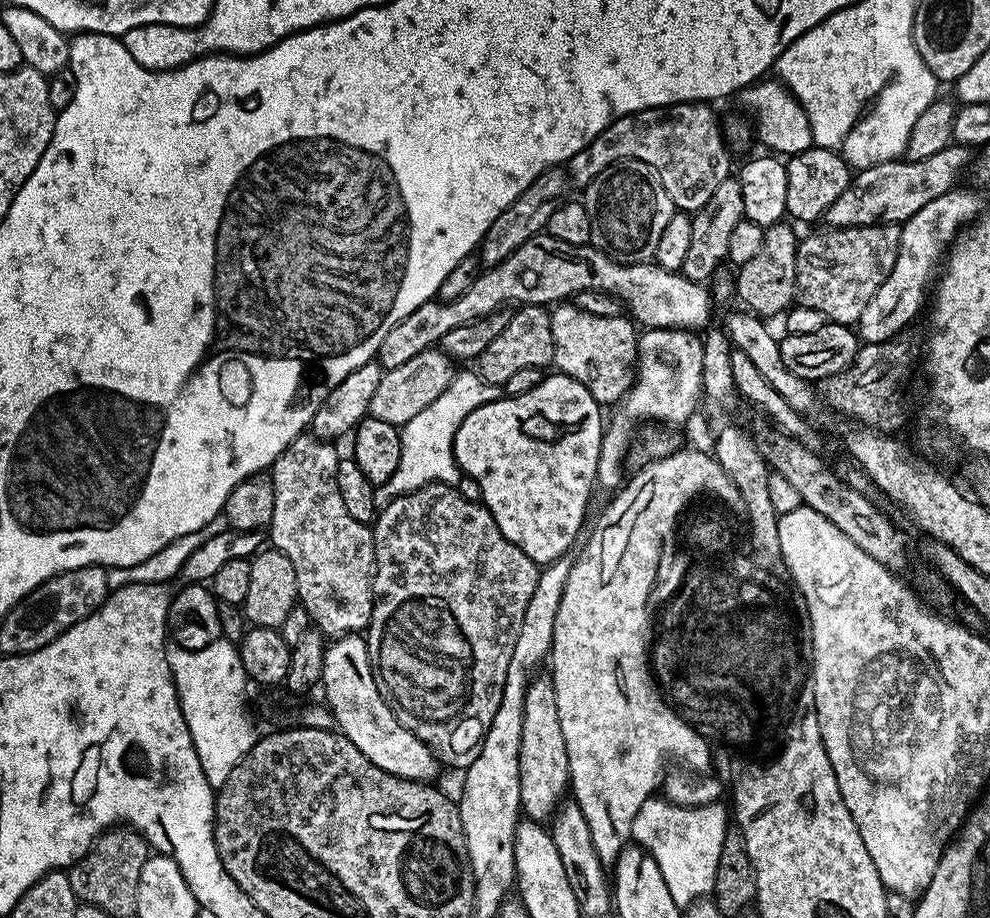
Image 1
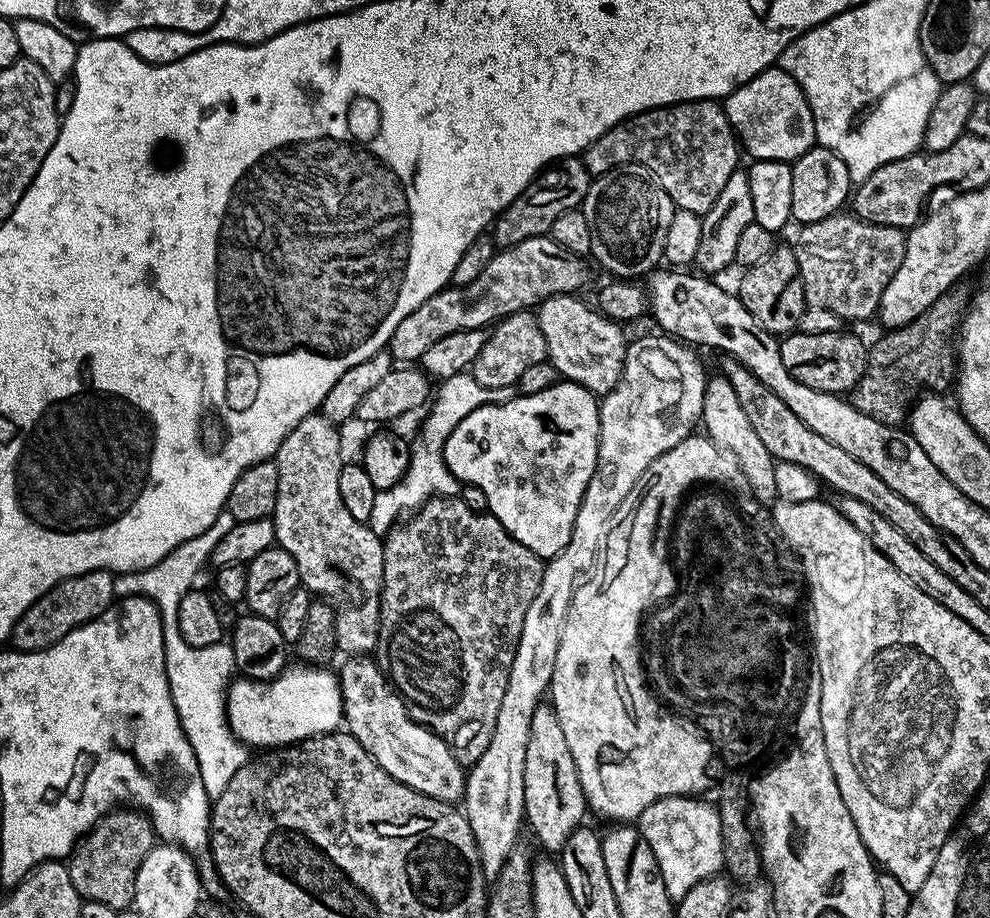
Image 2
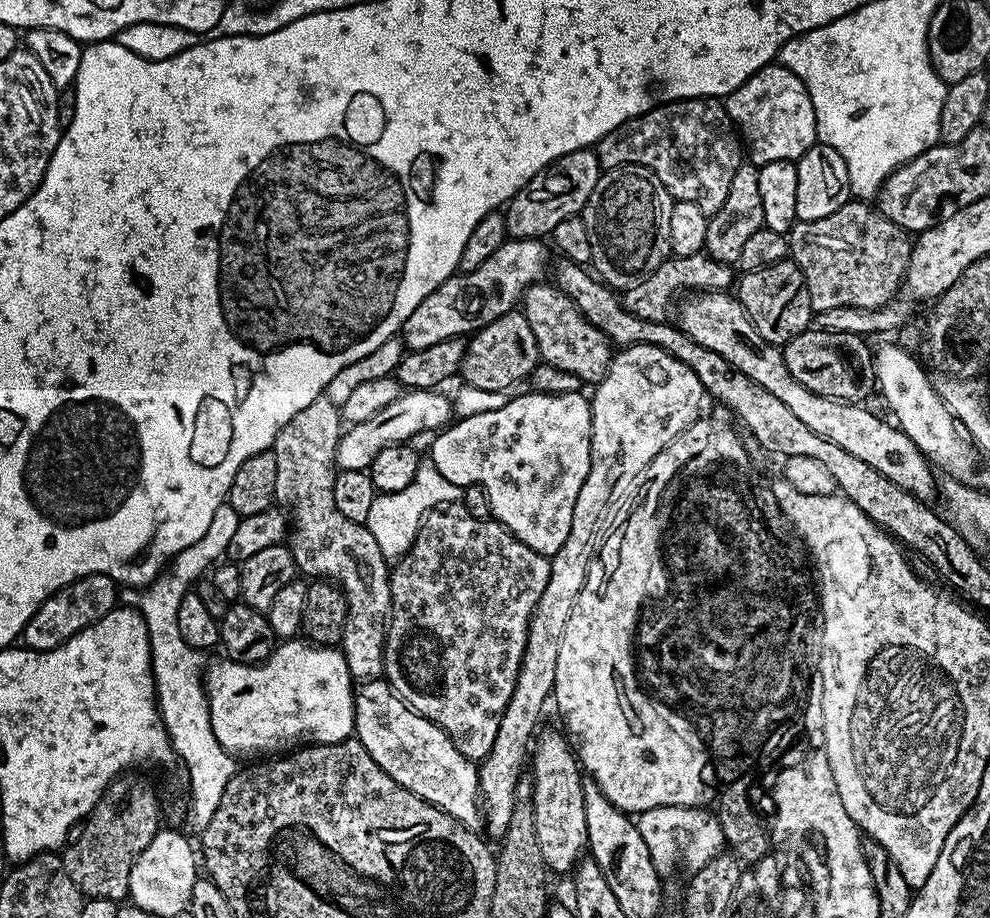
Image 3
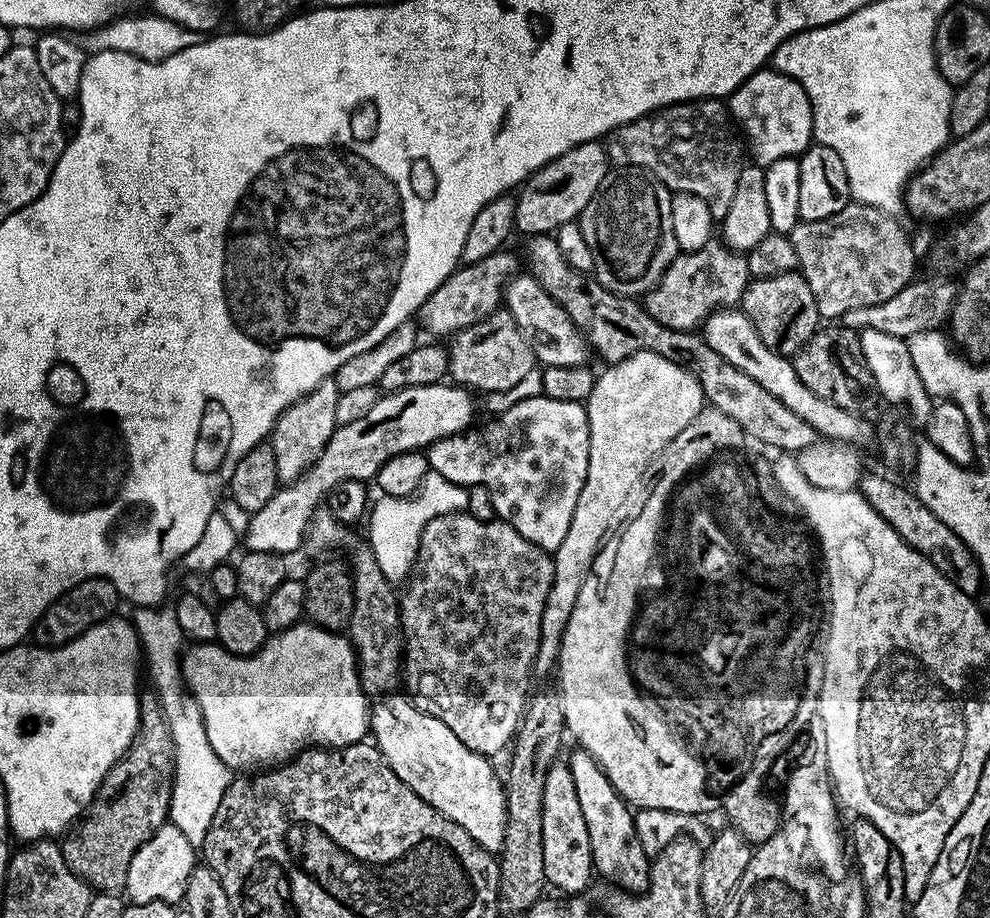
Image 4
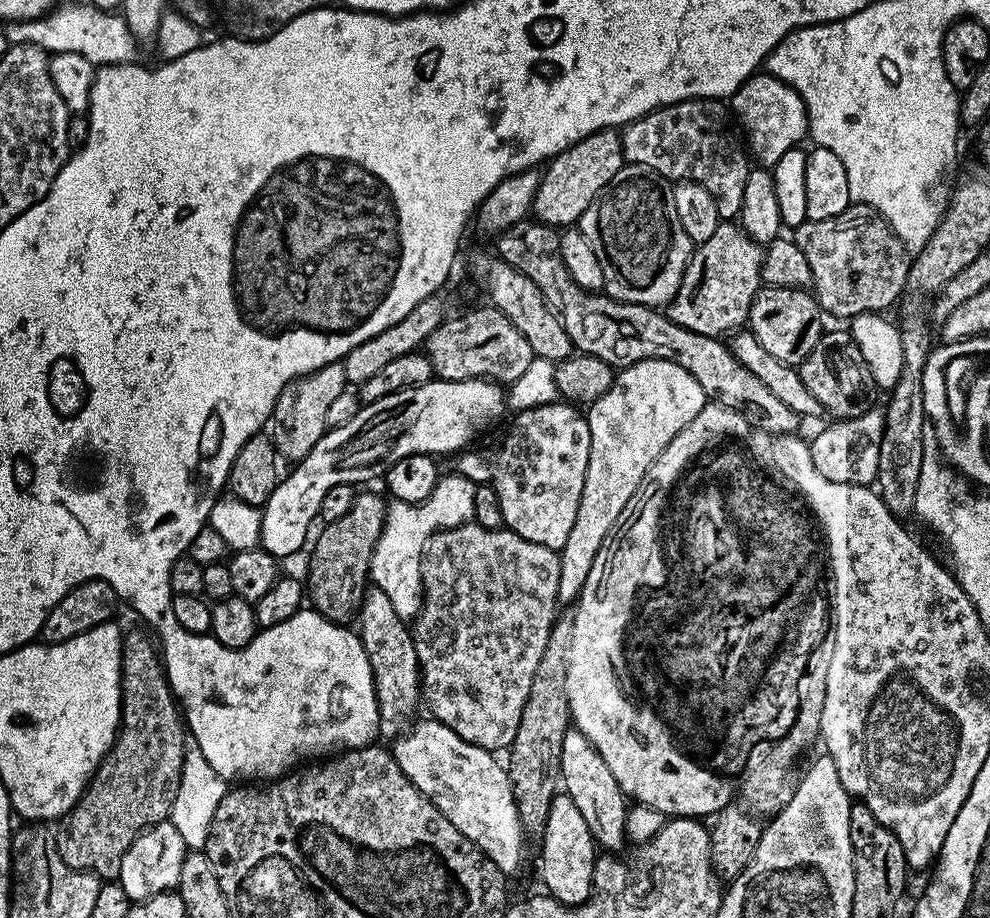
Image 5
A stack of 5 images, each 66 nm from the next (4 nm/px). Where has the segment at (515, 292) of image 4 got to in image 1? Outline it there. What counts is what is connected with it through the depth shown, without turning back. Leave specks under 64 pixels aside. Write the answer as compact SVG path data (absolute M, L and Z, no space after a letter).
M561 302L551 309L550 328L554 338L554 354L552 364L563 375L574 378L590 390L592 397L601 406L615 406L624 399L624 395L632 389L632 381L636 378L636 345L638 328L627 315L599 316L576 307L572 302Z

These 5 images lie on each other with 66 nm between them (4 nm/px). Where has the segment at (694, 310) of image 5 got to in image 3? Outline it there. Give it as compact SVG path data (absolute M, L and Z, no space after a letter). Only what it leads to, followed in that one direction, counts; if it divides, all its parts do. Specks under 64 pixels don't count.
M699 252L693 256L672 256L654 270L642 282L638 282L633 288L625 288L622 292L624 309L646 322L655 324L665 323L669 319L668 303L675 298L676 292L683 294L699 294L701 292L719 292L733 287L733 269L729 265L718 262L712 256Z

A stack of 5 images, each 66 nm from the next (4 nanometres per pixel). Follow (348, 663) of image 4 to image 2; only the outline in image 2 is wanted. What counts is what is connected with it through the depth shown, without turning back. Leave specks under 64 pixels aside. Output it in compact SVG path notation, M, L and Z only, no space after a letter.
M296 662L273 680L233 679L226 689L226 715L232 735L245 746L271 750L337 731L344 718L344 703L337 673L328 670Z

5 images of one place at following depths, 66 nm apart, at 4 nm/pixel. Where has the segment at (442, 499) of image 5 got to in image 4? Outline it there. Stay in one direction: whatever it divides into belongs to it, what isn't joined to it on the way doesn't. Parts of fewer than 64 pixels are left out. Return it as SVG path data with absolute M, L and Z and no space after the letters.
M431 470L423 479L422 486L419 487L415 496L381 495L377 504L375 501L371 505L370 515L366 520L366 525L368 524L366 540L371 547L374 558L378 558L378 566L382 566L382 574L386 574L388 580L393 582L407 581L408 573L412 571L412 563L416 561L416 555L420 549L420 535L434 515L432 504L428 501L432 496L432 484L437 484L444 492L452 492L448 496L447 507L449 509L467 509L469 502L468 488L465 485L451 483L442 475Z

